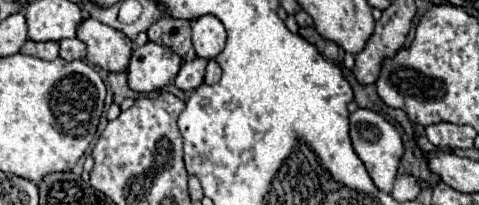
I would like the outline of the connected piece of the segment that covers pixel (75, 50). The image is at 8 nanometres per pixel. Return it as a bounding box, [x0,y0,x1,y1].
[59,38,85,62]

